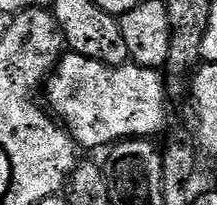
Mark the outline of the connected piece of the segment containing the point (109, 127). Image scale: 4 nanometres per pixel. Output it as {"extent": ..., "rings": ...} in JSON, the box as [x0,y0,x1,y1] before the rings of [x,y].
{"extent":[46,50,168,149],"rings":[[[68,50],[61,55],[55,70],[46,81],[46,104],[59,117],[81,149],[107,149],[125,138],[152,138],[155,132],[163,130],[168,120],[168,108],[164,105],[164,80],[160,75],[157,69],[144,68],[135,62],[115,68],[97,60],[87,60],[82,54]]]}

